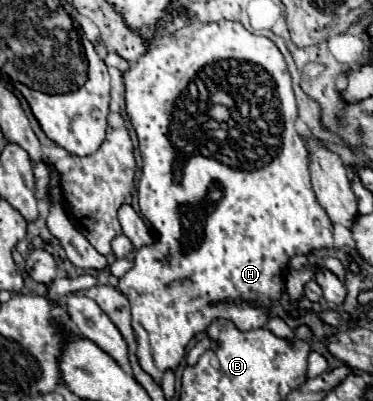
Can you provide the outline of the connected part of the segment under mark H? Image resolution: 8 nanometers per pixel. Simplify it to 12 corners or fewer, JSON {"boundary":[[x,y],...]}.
{"boundary":[[236,21],[124,75],[160,385],[334,245],[284,57]]}

